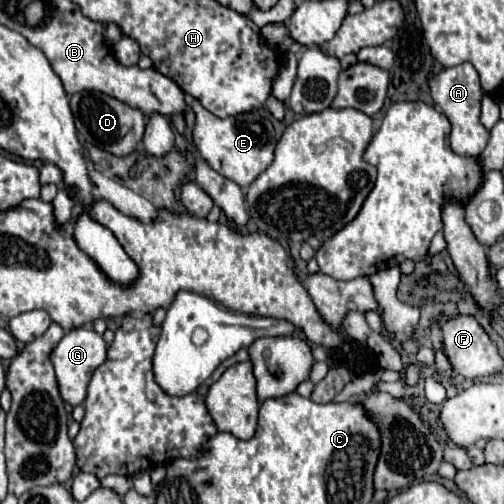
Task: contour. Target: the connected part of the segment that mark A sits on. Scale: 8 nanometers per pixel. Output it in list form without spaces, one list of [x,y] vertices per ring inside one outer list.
[[[463,63],[457,67],[441,69],[437,75],[429,79],[429,87],[433,101],[443,109],[445,117],[451,123],[451,135],[449,135],[451,149],[461,157],[479,157],[479,153],[485,149],[489,141],[489,131],[479,123],[483,91],[475,67],[471,63]]]

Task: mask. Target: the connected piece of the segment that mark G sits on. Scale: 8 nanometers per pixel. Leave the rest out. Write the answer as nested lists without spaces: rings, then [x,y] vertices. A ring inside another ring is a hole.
[[[77,327],[77,329],[71,329],[69,333],[63,335],[63,339],[51,351],[51,363],[55,367],[59,393],[67,403],[71,403],[75,407],[75,405],[81,405],[85,401],[87,383],[89,383],[93,371],[105,361],[105,357],[107,357],[105,353],[107,353],[107,345],[105,345],[103,337],[93,329]]]

